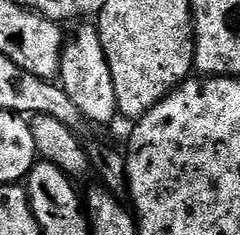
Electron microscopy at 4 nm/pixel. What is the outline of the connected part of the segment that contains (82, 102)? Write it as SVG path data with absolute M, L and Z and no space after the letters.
M92 22L79 25L73 36L65 39L60 49L60 75L58 83L70 94L74 106L82 110L85 121L91 124L108 124L117 119L114 78L110 78L110 62L106 62L106 50L102 50L102 38L99 27Z

